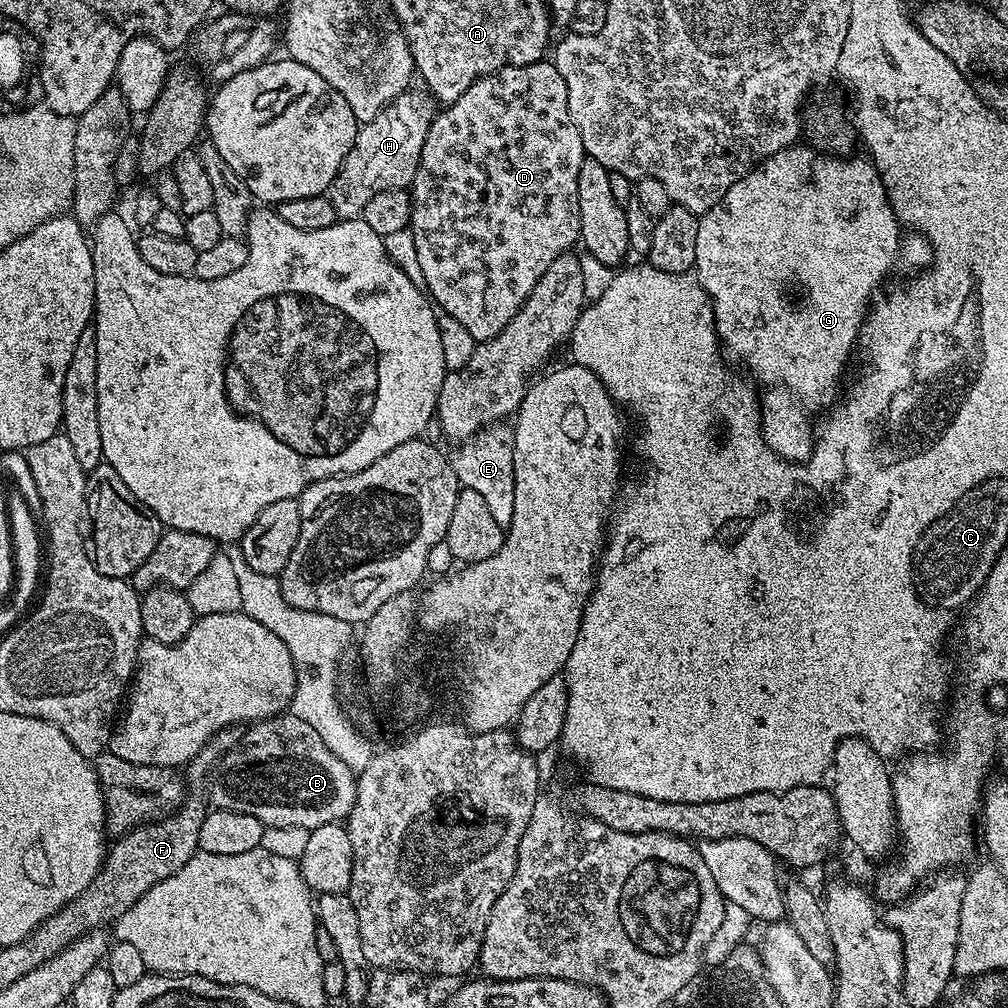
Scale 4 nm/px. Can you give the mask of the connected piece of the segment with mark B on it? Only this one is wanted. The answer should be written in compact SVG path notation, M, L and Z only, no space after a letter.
M281 714L272 716L268 720L255 721L249 728L252 729L221 758L220 765L216 768L216 777L212 780L212 792L210 791L210 804L213 809L221 808L222 810L234 810L238 814L254 814L254 818L258 818L267 827L304 827L311 830L318 826L347 821L356 797L357 773L352 772L350 766L346 766L346 762L338 758L338 754L330 754L326 742L322 742L322 734L318 734L314 726L302 722L302 718L297 716Z

